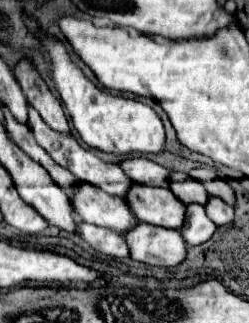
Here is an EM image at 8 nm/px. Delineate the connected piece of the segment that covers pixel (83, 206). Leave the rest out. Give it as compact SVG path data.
M81 184L75 196L71 196L71 202L81 222L103 226L119 234L127 234L127 230L137 226L137 218L127 202L99 190L97 186Z

